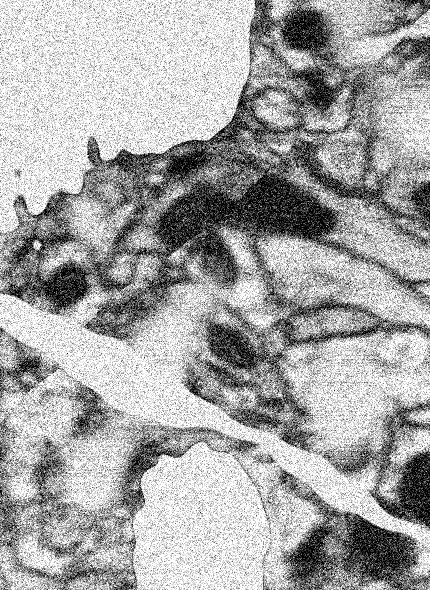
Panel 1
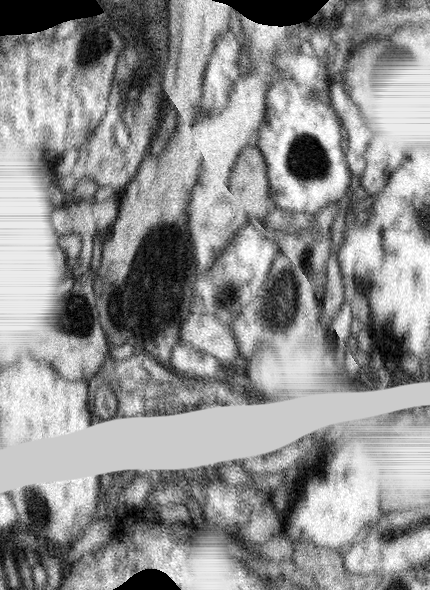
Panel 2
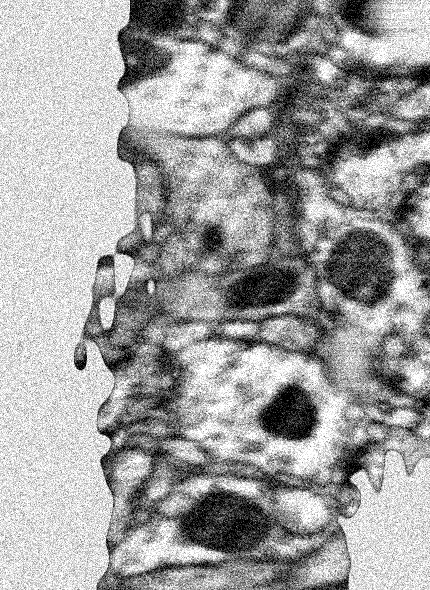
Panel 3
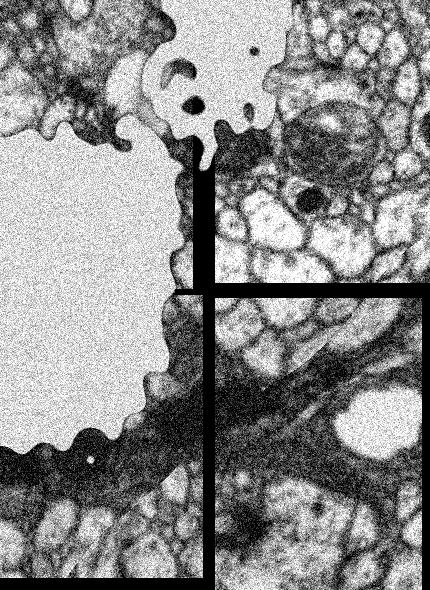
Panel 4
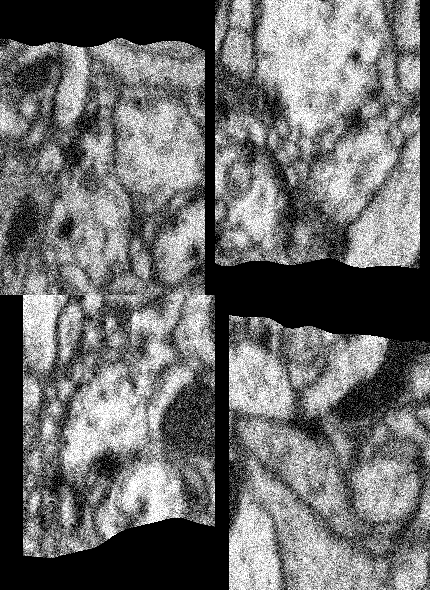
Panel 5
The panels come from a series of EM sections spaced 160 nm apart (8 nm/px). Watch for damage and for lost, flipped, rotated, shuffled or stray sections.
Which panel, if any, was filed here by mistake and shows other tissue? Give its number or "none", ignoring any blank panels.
4

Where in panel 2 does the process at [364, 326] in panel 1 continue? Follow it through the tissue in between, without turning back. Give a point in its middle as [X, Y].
[250, 193]

